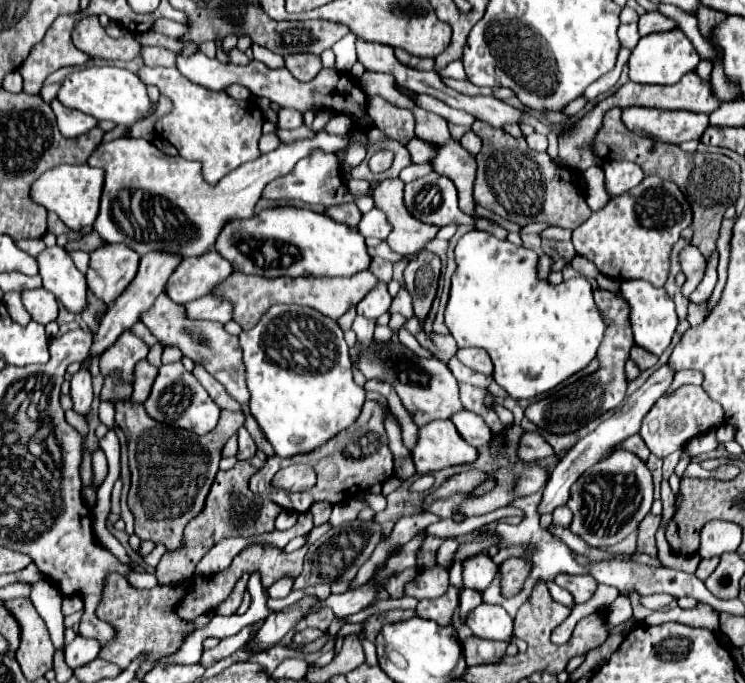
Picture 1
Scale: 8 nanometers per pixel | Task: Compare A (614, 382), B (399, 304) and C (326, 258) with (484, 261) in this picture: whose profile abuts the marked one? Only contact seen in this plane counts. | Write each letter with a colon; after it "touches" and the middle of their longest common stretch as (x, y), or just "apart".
A: touches (603, 317)
B: apart
C: apart

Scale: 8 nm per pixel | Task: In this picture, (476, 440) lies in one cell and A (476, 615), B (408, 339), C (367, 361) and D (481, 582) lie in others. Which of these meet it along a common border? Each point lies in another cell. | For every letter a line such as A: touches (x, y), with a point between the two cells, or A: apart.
A: apart
B: apart
C: touches (456, 412)
D: apart

